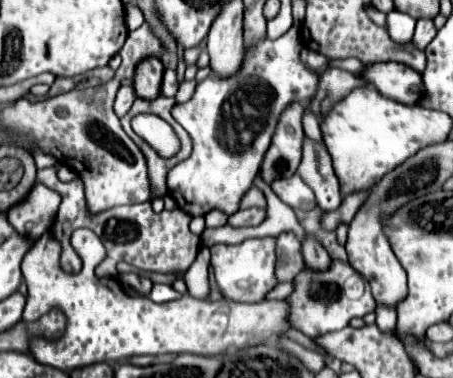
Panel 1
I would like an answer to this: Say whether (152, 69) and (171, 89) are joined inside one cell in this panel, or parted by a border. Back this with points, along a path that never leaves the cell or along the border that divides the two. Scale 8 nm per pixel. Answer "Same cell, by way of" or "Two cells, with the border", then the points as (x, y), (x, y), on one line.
Two cells, with the border (162, 95), (163, 76), (166, 69)

